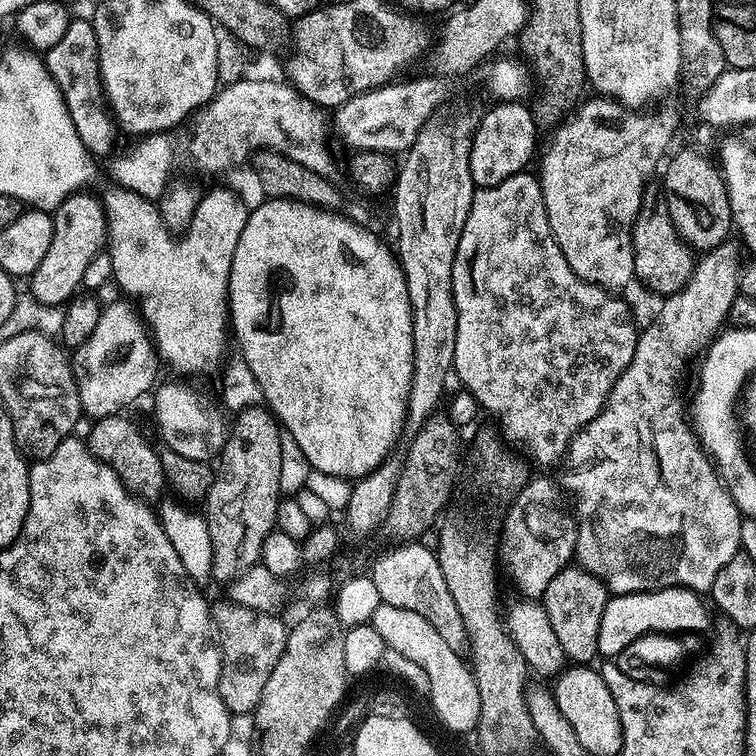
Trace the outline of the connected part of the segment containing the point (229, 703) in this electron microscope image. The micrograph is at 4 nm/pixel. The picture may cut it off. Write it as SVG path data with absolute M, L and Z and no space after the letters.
M221 598L211 605L212 623L216 625L220 646L220 681L218 690L222 702L229 712L255 713L262 698L262 690L266 690L266 682L270 674L274 674L274 666L278 666L278 658L286 650L289 629L284 628L279 615L271 616L258 610L250 610L250 606L235 604L232 600Z

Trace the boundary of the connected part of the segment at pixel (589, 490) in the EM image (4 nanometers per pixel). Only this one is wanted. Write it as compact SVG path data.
M708 250L703 256L697 259L686 286L674 295L664 297L661 313L637 335L630 366L626 366L612 387L603 410L572 439L568 448L568 473L562 484L580 499L574 506L578 513L575 559L581 567L604 581L609 593L618 596L653 592L659 588L691 588L701 594L711 593L718 570L741 551L741 514L690 431L685 415L683 418L680 414L672 393L672 375L676 367L695 348L702 348L725 327L732 311L732 299L738 294L734 264L732 268L724 250Z

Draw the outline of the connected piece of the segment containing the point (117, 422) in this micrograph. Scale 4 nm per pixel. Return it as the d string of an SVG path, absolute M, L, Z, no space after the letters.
M127 415L101 416L95 421L96 424L86 435L88 449L94 453L103 464L110 466L114 474L128 488L128 491L139 496L145 502L156 502L165 495L164 486L166 479L160 461L160 453L152 444L136 429L132 420L127 420Z

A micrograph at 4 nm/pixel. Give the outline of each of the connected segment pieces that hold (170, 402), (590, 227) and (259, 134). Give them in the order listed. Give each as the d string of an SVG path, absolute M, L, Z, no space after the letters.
M161 383L152 394L154 398L154 416L158 419L158 428L164 440L163 445L180 456L194 461L208 462L212 457L216 457L223 451L224 444L228 437L228 422L224 420L223 411L219 405L208 400L200 391L194 390L184 384L164 384Z
M599 94L593 97L593 100L585 104L577 103L577 108L569 114L568 120L562 121L553 130L548 145L545 148L543 145L538 156L538 179L554 242L558 242L558 250L562 250L562 258L566 258L570 270L574 270L578 278L597 284L599 288L621 290L636 275L632 227L638 218L644 193L649 187L648 179L655 172L657 175L669 151L668 143L680 124L680 112L668 104L661 108L648 106L641 110Z
M241 78L239 80L233 80L225 83L223 87L217 91L216 95L208 101L207 105L200 109L199 112L195 113L194 119L191 121L192 124L192 156L196 159L196 164L200 168L205 168L208 172L224 172L227 168L236 168L240 163L247 161L253 154L267 150L270 152L280 152L283 156L288 156L294 162L298 162L302 166L306 166L312 172L317 172L323 176L328 176L330 170L328 169L328 152L322 142L324 136L324 124L326 128L326 120L323 120L321 109L317 108L315 104L312 104L305 96L301 96L295 88L292 87L291 83L283 82L279 84L276 80L248 80L249 78Z

